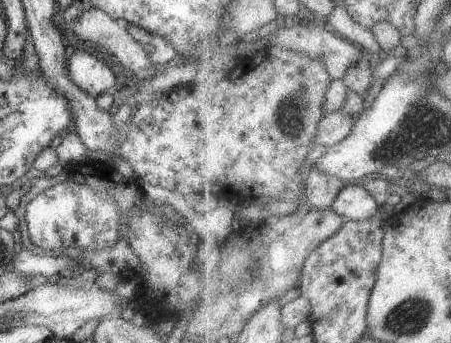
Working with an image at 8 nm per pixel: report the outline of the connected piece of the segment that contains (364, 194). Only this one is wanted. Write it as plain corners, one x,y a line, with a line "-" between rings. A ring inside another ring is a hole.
364,182
349,183
339,194
333,209
347,220
365,221
379,216
381,204

